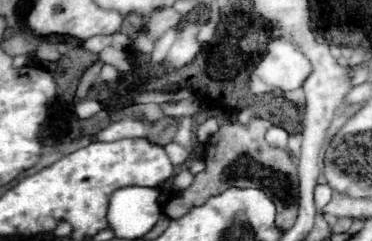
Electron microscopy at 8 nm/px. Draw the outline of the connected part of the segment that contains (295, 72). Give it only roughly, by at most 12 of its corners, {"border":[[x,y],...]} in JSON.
{"border":[[270,41],[254,67],[264,83],[302,87],[310,61],[288,41]]}

